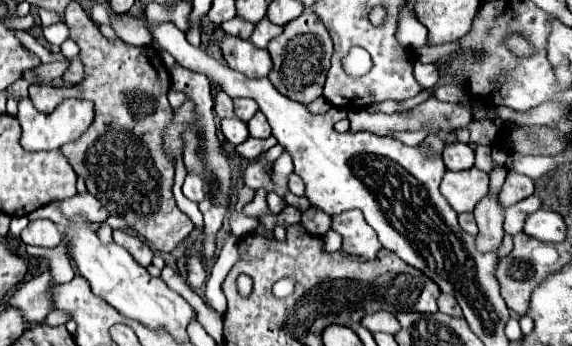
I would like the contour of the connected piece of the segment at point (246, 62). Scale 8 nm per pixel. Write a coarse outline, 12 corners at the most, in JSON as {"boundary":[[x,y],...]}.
{"boundary":[[223,34],[213,40],[229,68],[263,78],[271,72],[271,56],[249,40]]}

